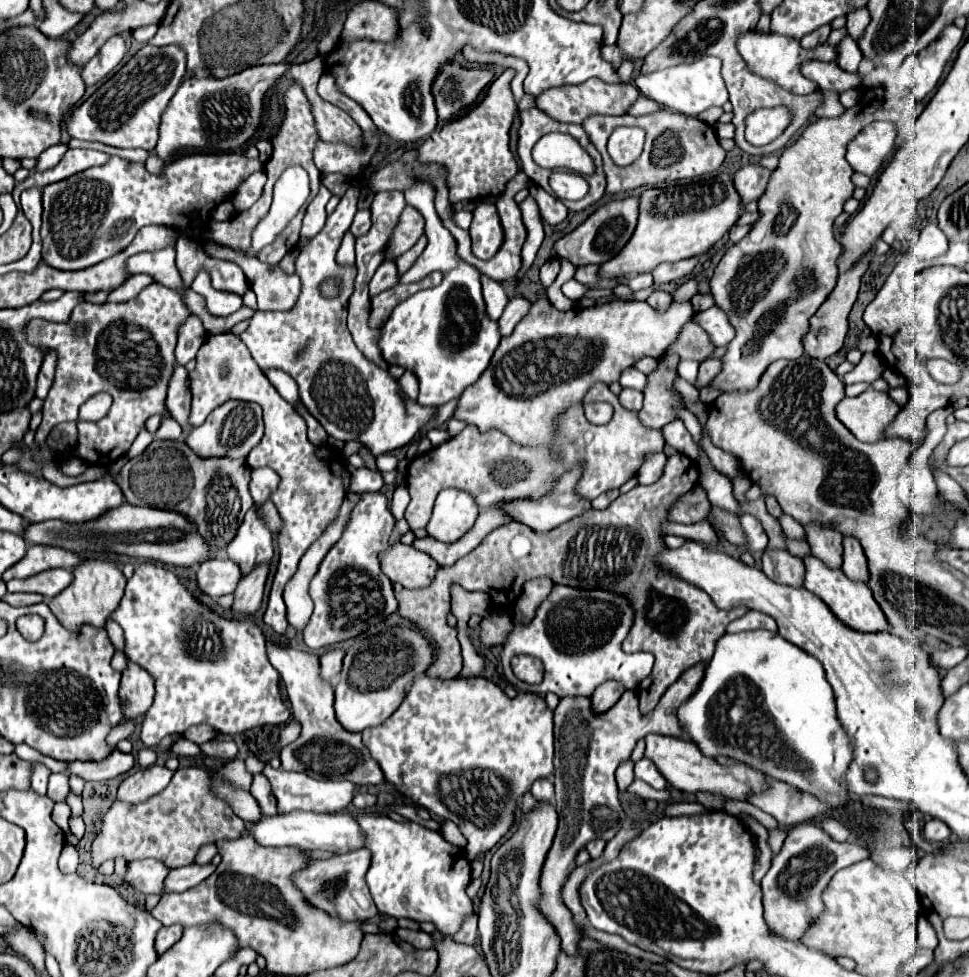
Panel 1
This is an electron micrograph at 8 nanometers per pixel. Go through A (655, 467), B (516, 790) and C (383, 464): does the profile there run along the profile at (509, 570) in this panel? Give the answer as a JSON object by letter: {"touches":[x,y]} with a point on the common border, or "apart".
{"A":{"touches":[659,475]},"B":{"touches":[442,677]},"C":"apart"}

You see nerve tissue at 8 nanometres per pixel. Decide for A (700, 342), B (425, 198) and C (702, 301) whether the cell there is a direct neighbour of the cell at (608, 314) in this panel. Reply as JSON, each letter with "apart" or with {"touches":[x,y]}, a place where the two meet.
{"A":{"touches":[678,335]},"B":{"touches":[485,369]},"C":{"touches":[692,307]}}

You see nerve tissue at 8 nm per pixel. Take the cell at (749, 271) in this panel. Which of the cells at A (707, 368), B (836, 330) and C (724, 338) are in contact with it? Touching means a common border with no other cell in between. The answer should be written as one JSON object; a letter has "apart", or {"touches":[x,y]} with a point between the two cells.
{"A":{"touches":[718,372]},"B":{"touches":[816,312]},"C":{"touches":[728,321]}}

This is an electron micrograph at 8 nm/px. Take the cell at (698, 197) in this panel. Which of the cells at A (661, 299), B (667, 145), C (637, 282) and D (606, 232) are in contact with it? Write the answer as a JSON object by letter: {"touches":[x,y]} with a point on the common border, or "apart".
{"A":"apart","B":{"touches":[702,177]},"C":{"touches":[638,273]},"D":{"touches":[630,236]}}

